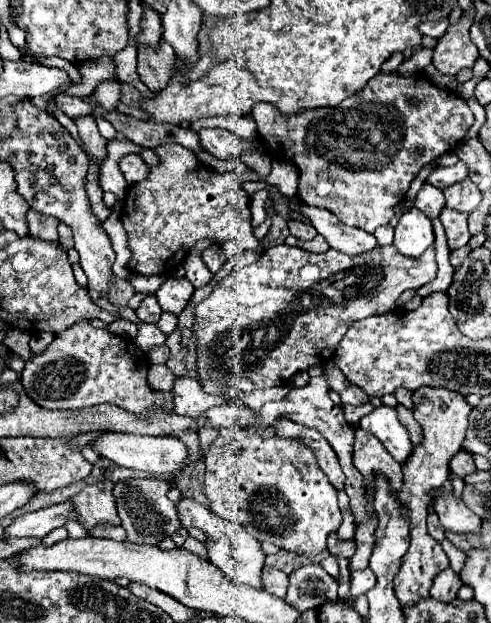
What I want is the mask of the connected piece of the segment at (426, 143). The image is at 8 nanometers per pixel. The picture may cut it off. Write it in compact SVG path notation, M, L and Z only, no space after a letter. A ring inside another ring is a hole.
M378 73L376 77L370 79L370 83L360 89L358 93L354 93L352 97L348 97L346 101L342 101L340 105L336 107L324 107L324 109L310 109L310 111L302 111L302 113L296 113L296 115L280 115L280 111L276 113L276 107L272 107L272 103L256 103L254 109L252 109L252 117L258 125L258 135L272 147L280 147L286 155L288 161L292 161L298 169L300 169L300 187L298 187L298 199L306 205L314 205L314 207L322 207L322 209L328 209L332 211L344 225L350 225L350 227L358 227L358 229L364 229L368 233L374 233L376 227L380 225L388 225L390 219L394 217L394 207L400 205L404 201L404 195L406 191L410 189L410 183L414 181L414 177L418 175L418 171L432 163L436 157L444 155L444 153L450 153L454 151L466 137L468 129L472 127L474 123L474 115L470 111L470 107L466 105L466 101L456 95L454 91L448 91L448 89L438 89L436 85L432 85L424 75L410 75L410 77L404 77L400 73L390 73L390 75L384 75L384 73Z

